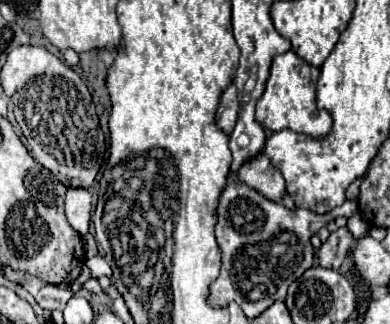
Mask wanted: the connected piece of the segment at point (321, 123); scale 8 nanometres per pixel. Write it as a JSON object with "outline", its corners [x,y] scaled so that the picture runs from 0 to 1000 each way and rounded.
{"outline":[[[754,157],[723,164],[703,176],[692,244],[682,256],[677,293],[656,318],[656,373],[672,380],[687,404],[723,404],[744,398],[759,410],[795,417],[805,429],[821,429],[841,417],[851,398],[851,367],[836,343],[810,343],[810,256],[821,238],[821,213],[800,207],[779,182],[769,182]]]}

